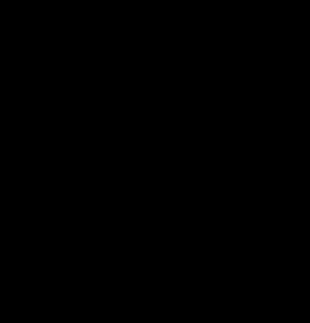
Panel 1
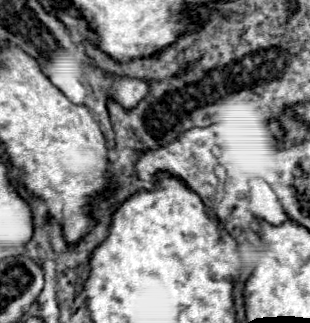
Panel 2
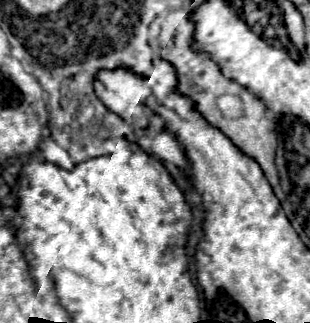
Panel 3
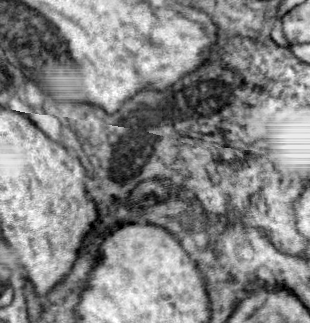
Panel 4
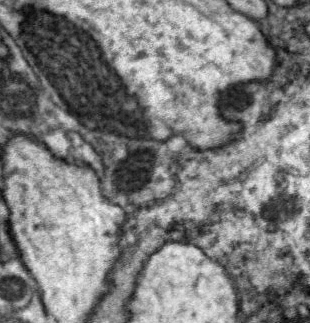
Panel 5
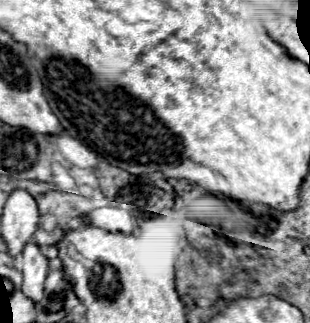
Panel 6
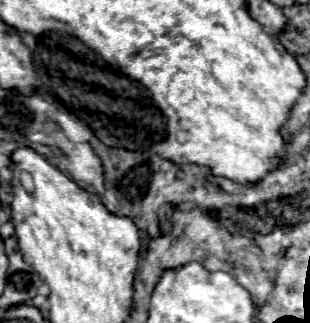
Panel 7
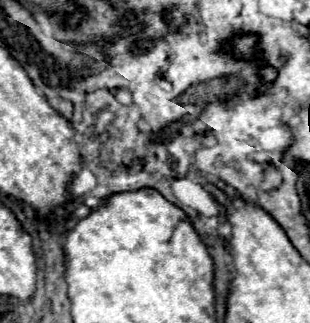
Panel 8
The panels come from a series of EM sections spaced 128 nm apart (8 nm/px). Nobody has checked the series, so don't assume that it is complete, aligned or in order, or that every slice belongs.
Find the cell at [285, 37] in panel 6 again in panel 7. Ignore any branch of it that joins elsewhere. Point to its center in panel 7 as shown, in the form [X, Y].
[259, 9]

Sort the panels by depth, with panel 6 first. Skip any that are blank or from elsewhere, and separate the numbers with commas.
6, 7, 5, 4, 2, 8, 3

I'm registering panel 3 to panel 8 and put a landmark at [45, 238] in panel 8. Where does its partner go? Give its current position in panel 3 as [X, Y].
[24, 223]

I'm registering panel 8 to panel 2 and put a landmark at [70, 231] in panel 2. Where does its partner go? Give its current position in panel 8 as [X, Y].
[61, 263]

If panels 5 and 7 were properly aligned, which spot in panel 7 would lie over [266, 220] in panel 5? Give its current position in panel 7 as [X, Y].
[272, 224]

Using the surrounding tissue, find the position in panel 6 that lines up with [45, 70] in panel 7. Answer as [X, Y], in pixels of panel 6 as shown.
[38, 82]

